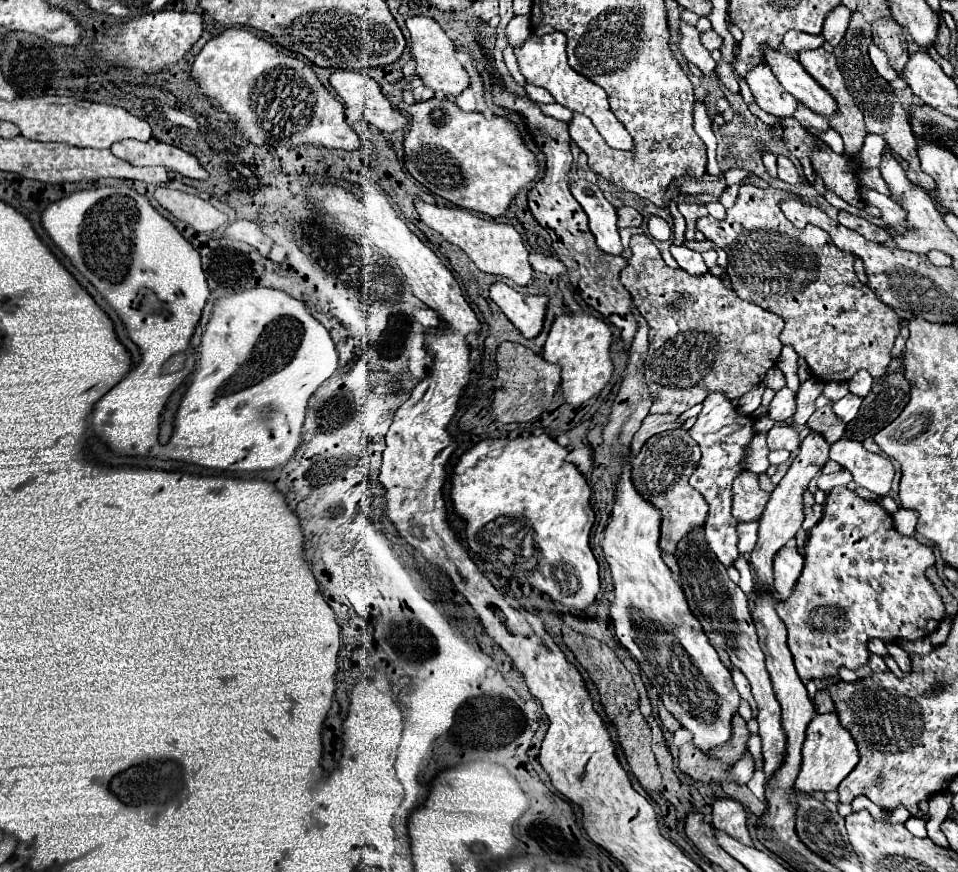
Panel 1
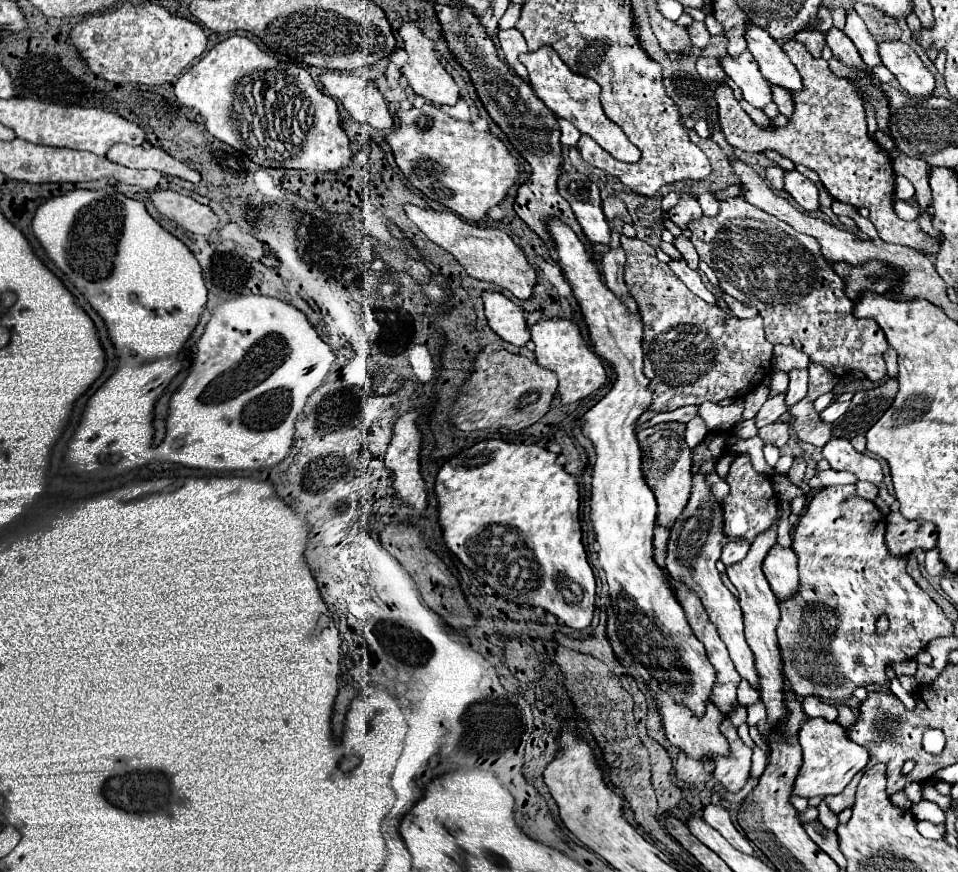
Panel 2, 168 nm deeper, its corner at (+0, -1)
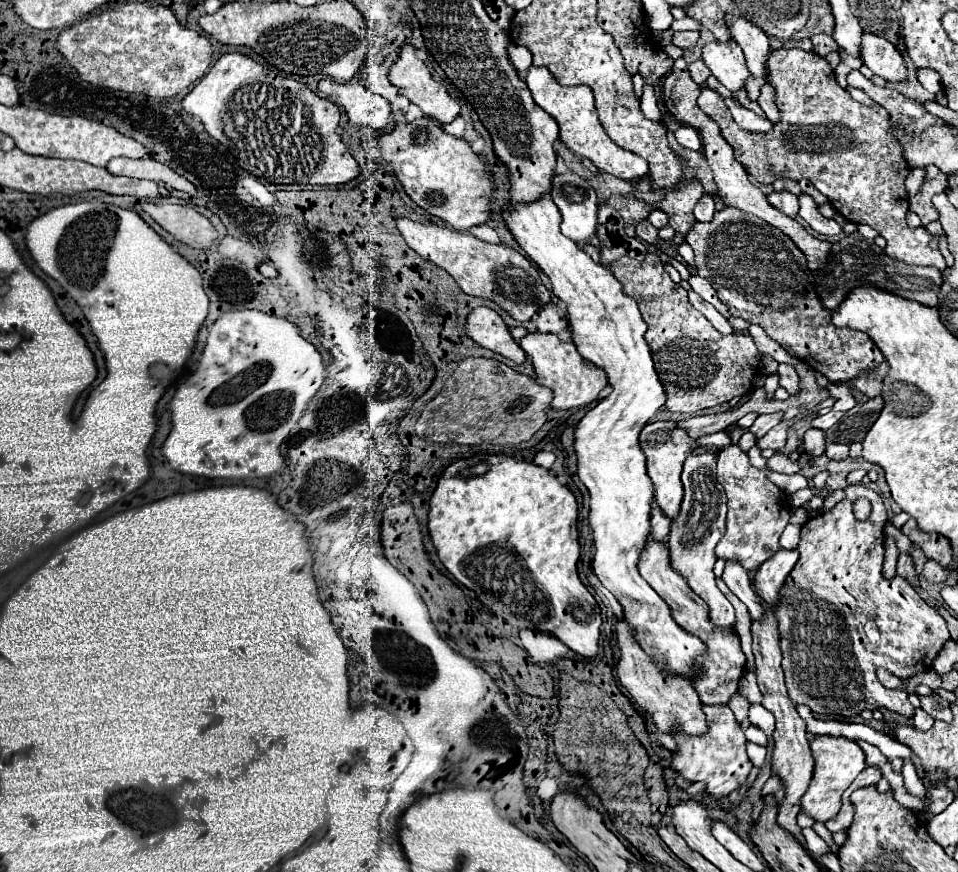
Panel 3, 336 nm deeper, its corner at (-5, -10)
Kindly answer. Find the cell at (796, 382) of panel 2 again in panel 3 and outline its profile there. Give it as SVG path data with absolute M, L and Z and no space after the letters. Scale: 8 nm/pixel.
M779 363L777 375L779 375L779 385L785 387L789 391L789 395L795 395L799 391L799 375L797 375L797 371L795 371L793 365Z

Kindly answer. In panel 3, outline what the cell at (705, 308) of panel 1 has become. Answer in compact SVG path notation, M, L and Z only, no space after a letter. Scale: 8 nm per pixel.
M649 253L643 261L621 257L609 265L623 291L637 301L643 321L647 323L645 339L649 343L655 371L665 387L665 407L677 413L697 413L701 409L743 397L751 391L751 377L759 371L761 353L751 335L733 333L721 335L699 315L689 303L687 291L673 283L661 259Z

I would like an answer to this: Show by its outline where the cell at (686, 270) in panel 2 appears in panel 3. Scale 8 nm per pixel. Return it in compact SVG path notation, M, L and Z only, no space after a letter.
M689 291L689 301L697 307L697 311L701 311L701 313L711 321L711 325L713 325L719 333L723 333L723 335L731 335L731 333L733 333L733 327L729 325L729 321L727 321L711 303L703 301L695 291Z

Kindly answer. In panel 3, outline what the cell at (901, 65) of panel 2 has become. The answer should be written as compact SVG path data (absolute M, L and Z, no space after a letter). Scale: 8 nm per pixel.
M863 31L859 57L863 65L867 65L875 75L883 77L889 83L907 81L907 67L905 57L883 37L877 37L869 31Z

